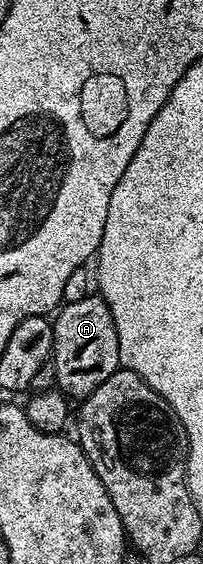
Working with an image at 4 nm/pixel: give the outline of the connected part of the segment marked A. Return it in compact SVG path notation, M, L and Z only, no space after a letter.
M88 294L79 302L66 303L56 316L52 321L51 357L51 363L57 371L56 387L70 398L84 398L103 386L103 382L107 382L107 378L111 378L111 374L121 368L119 338L115 322L111 318L111 310L100 295Z

